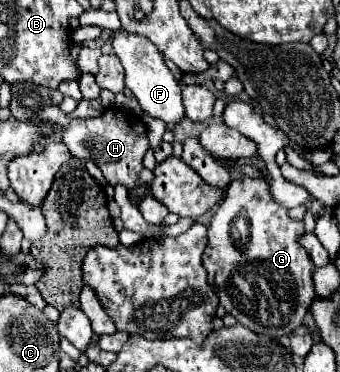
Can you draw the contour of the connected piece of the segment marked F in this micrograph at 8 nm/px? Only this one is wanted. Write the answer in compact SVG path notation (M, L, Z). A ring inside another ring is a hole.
M117 32L113 34L113 50L125 68L125 86L139 100L143 112L149 114L151 118L163 120L165 124L181 124L181 120L185 118L185 110L181 102L181 84L165 66L163 54L157 52L155 44L145 40L145 36Z

